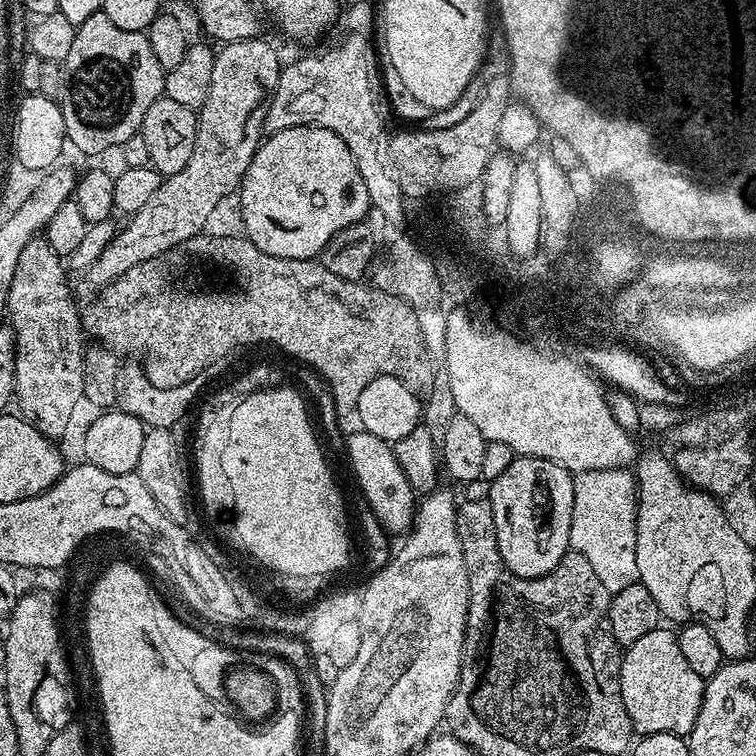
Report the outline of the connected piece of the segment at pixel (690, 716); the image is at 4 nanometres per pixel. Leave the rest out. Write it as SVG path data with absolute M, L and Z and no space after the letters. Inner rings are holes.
M661 626L642 634L638 642L627 645L620 657L620 685L626 714L630 714L633 733L641 737L674 734L687 737L698 722L706 681L694 674L686 662L671 627Z

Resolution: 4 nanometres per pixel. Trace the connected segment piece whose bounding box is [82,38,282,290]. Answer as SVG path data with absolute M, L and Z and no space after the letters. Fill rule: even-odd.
M264 38L230 42L216 52L214 74L210 78L210 94L206 94L206 102L198 110L198 134L194 138L194 154L190 154L190 162L186 162L178 174L161 179L154 198L150 198L142 210L131 213L129 220L132 221L115 235L109 246L102 250L101 256L83 273L82 278L92 290L104 288L126 274L126 270L142 262L163 257L171 248L179 249L191 236L201 235L207 229L204 227L207 226L208 219L231 192L233 195L239 189L254 154L260 149L266 132L266 105L272 91L278 86L281 67L282 59Z

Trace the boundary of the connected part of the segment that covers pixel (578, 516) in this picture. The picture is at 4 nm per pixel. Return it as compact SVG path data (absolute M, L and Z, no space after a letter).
M607 468L606 470L584 471L573 477L574 509L571 515L569 547L580 554L594 569L602 586L610 593L624 590L639 581L637 562L636 505L638 485L629 469Z

